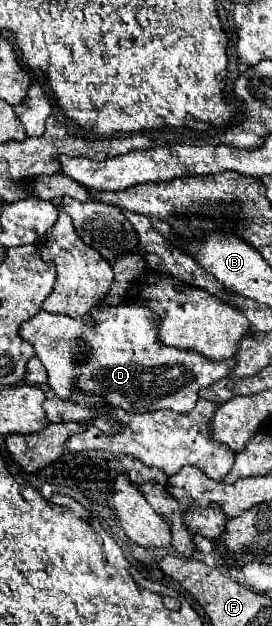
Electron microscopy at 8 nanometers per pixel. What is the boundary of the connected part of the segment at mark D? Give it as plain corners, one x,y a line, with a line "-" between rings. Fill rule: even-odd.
100,305
90,311
92,323
84,319
74,319
68,315
54,315
40,311
34,319
20,325
20,337
28,341
36,357
48,371
50,389
64,401
72,399
72,389
86,391
86,395
102,397
112,407
120,407
124,411
148,413
160,409
172,409
176,413
188,413
194,409
198,401
198,391
210,387
212,383
230,375
234,367
232,361
208,361
200,357
196,351
180,351
174,347
164,347
158,341
158,319
150,309
140,305
-
80,351
86,351
86,357
80,359

